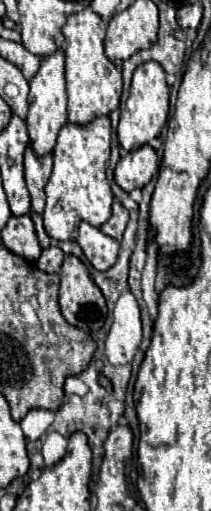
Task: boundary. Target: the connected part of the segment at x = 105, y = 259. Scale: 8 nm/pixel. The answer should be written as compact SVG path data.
M82 222L78 228L78 244L86 256L86 260L100 272L108 270L118 256L118 242L106 234L102 234L98 228L90 226L88 222Z

